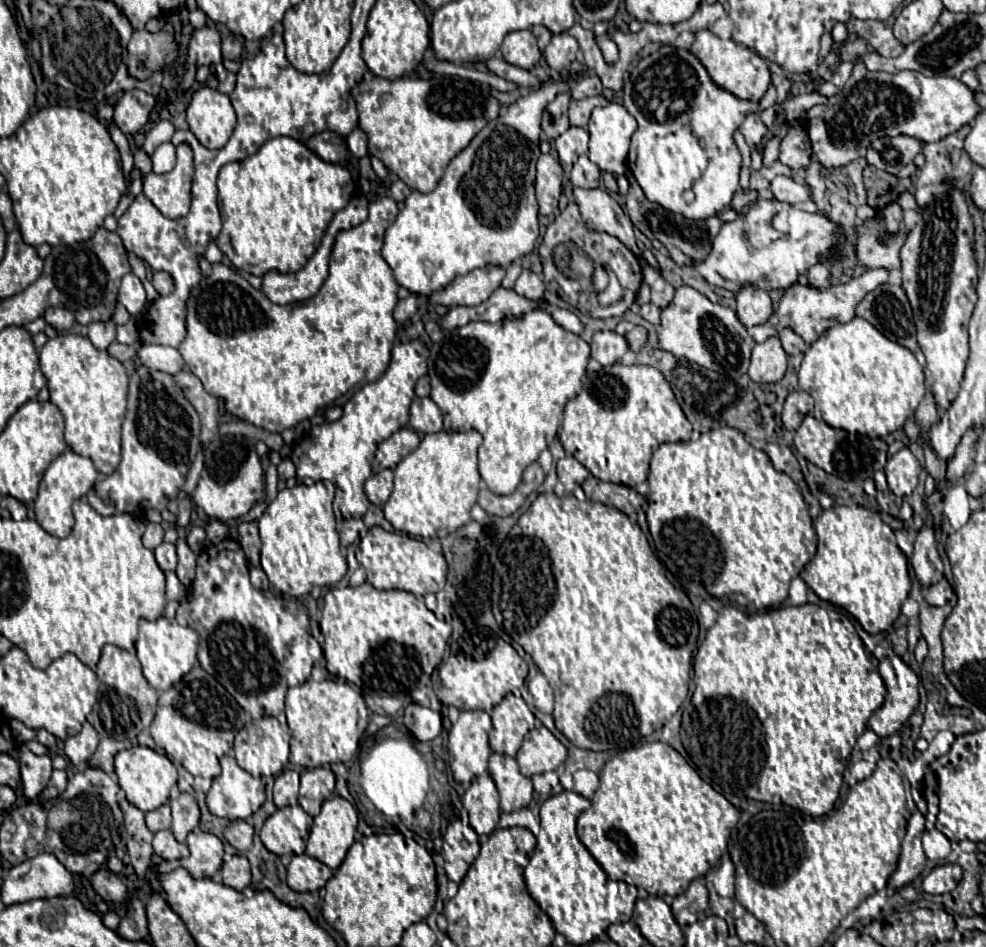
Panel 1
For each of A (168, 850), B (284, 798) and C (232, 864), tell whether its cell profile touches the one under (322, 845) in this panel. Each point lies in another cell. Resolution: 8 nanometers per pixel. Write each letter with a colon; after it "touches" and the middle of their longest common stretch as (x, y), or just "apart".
A: apart
B: apart
C: apart

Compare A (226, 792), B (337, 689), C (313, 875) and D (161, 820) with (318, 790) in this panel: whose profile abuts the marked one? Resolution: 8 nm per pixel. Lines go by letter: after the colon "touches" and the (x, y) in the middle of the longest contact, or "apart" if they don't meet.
A: apart
B: touches (315, 767)
C: apart
D: apart

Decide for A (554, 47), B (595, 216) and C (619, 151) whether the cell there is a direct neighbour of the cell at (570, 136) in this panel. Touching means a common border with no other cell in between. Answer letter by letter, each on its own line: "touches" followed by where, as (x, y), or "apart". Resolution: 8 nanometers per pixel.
A: apart
B: apart
C: touches (588, 140)

